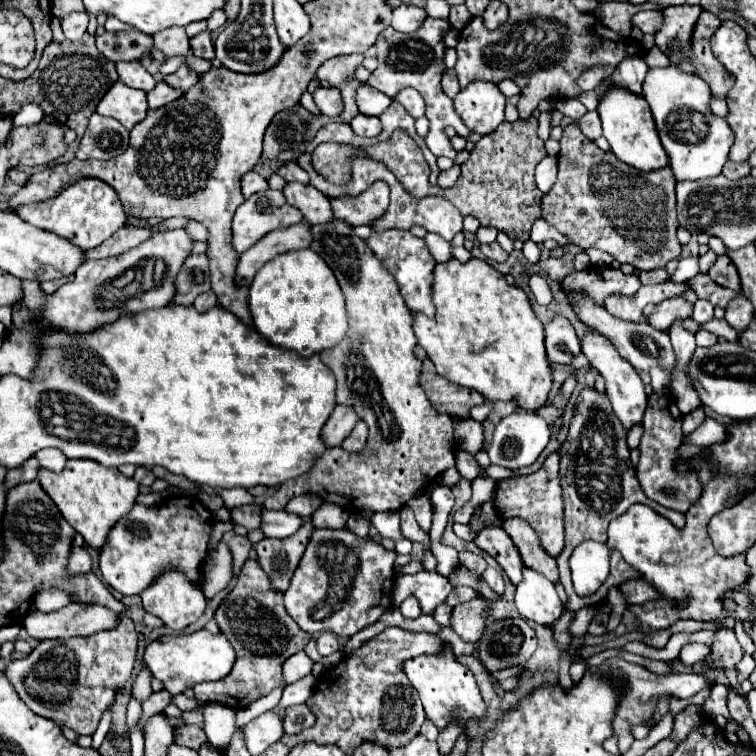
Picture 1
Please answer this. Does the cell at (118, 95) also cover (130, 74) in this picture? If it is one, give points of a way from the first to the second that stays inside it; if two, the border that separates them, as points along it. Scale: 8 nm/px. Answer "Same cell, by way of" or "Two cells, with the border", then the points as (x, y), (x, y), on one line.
Two cells, with the border (119, 81), (123, 81), (125, 84), (127, 84), (127, 86), (142, 90), (146, 93)

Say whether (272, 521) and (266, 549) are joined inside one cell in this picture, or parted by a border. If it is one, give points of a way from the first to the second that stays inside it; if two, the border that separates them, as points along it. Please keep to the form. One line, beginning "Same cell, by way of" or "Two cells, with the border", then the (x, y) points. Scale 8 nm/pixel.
Two cells, with the border (265, 537), (280, 539), (291, 537), (293, 534), (295, 534), (295, 532), (299, 531), (299, 528), (303, 527), (304, 521)

